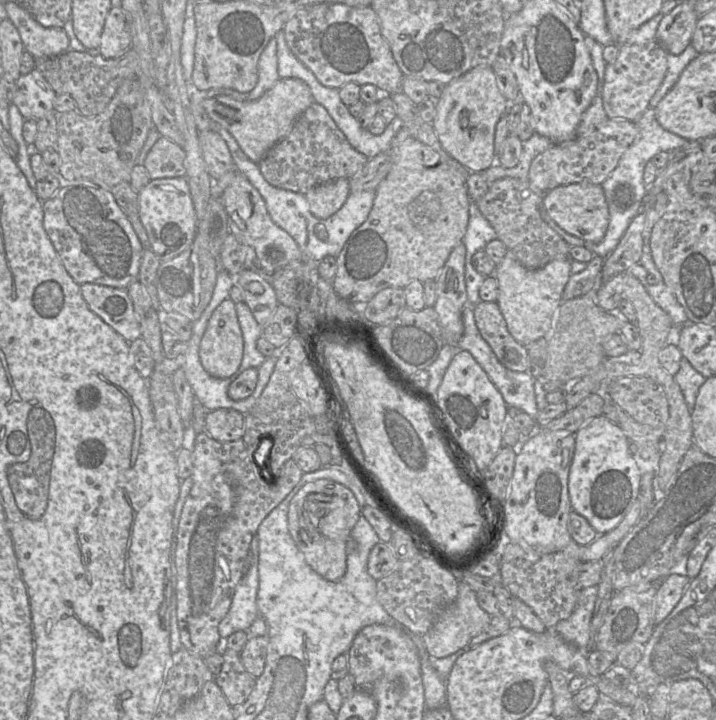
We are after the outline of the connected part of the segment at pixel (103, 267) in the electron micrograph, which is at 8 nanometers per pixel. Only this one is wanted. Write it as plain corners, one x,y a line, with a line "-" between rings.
90,180
62,181
56,193
43,201
43,227
73,280
126,288
139,279
143,246
111,190

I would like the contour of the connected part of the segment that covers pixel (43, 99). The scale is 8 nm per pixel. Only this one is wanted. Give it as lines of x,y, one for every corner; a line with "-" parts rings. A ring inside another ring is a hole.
34,68
28,74
21,74
15,82
12,103
17,106
24,119
40,119
46,113
54,111
57,94

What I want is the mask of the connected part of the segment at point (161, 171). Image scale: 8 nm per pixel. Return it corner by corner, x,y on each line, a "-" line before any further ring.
161,136
149,150
144,166
150,180
185,177
185,151
177,143

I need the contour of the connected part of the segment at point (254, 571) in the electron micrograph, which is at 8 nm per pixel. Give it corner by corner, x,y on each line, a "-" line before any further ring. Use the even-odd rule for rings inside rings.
256,534
250,544
249,567
235,588
228,613
218,626
218,632
222,639
227,639
237,631
247,631
254,620
259,617
257,606
258,564
259,546

